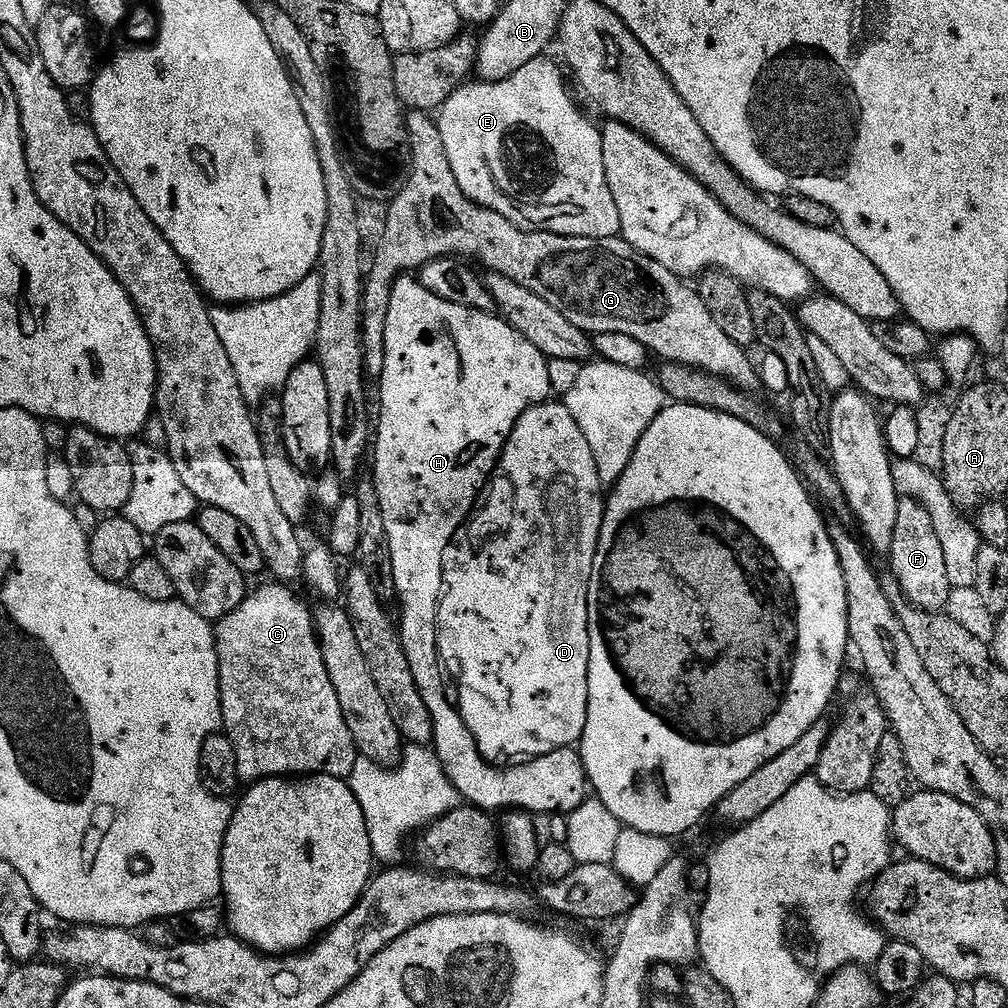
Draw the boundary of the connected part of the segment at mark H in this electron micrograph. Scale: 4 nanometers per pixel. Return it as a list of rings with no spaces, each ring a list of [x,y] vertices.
[[[405,274],[396,281],[390,294],[390,314],[386,318],[386,358],[382,366],[382,374],[378,377],[380,384],[380,425],[374,428],[374,456],[376,452],[376,472],[374,479],[376,489],[378,490],[378,502],[382,506],[382,519],[386,521],[386,538],[390,538],[390,554],[394,562],[394,582],[396,583],[396,595],[398,597],[398,608],[404,611],[404,617],[399,617],[398,627],[400,630],[400,641],[404,644],[406,658],[410,658],[410,670],[414,670],[414,678],[426,706],[430,710],[430,718],[434,722],[434,751],[440,765],[446,770],[461,797],[471,807],[482,808],[489,814],[496,814],[499,808],[501,810],[521,809],[527,813],[538,814],[567,814],[573,812],[583,800],[589,799],[590,785],[588,783],[588,771],[584,768],[584,759],[580,756],[576,748],[568,748],[564,752],[556,752],[556,756],[548,756],[548,760],[540,760],[540,764],[532,764],[532,768],[520,768],[520,772],[515,772],[512,768],[505,772],[494,772],[490,766],[484,762],[484,758],[478,752],[478,746],[474,742],[474,736],[470,734],[468,724],[462,718],[462,708],[456,698],[460,692],[456,690],[456,673],[448,667],[448,660],[444,659],[443,649],[440,647],[440,621],[441,609],[444,607],[445,596],[448,596],[448,574],[450,566],[444,561],[446,546],[454,538],[454,534],[459,528],[464,527],[464,519],[468,517],[472,509],[476,507],[492,471],[496,469],[496,464],[500,461],[503,454],[503,448],[518,422],[518,418],[527,408],[534,407],[535,404],[543,404],[553,395],[550,386],[550,370],[548,369],[549,359],[543,356],[534,346],[534,342],[526,342],[522,334],[514,326],[507,324],[503,318],[492,312],[479,312],[466,306],[458,306],[458,302],[450,302],[446,298],[438,298],[438,294],[430,294],[426,286],[422,286],[419,279]]]

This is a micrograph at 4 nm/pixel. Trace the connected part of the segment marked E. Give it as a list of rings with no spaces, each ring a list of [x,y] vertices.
[[[548,59],[526,62],[505,80],[465,83],[442,105],[438,123],[450,170],[454,170],[458,186],[476,204],[510,218],[519,228],[582,238],[620,236],[618,206],[606,182],[606,166],[602,162],[601,129],[584,117],[568,93],[559,66]]]

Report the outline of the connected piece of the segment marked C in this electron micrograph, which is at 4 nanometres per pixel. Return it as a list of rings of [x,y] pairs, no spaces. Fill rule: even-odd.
[[[271,582],[256,593],[245,595],[244,601],[230,614],[223,616],[215,625],[216,649],[218,650],[218,674],[220,675],[220,705],[222,706],[222,728],[228,741],[234,746],[234,754],[238,754],[238,774],[241,781],[255,782],[269,780],[272,776],[299,778],[301,776],[351,776],[358,753],[356,743],[350,734],[350,726],[346,726],[346,718],[342,714],[342,706],[338,702],[338,694],[334,694],[334,686],[330,683],[330,674],[326,674],[326,662],[322,662],[320,643],[316,641],[316,625],[314,612],[307,608],[284,582]]]

